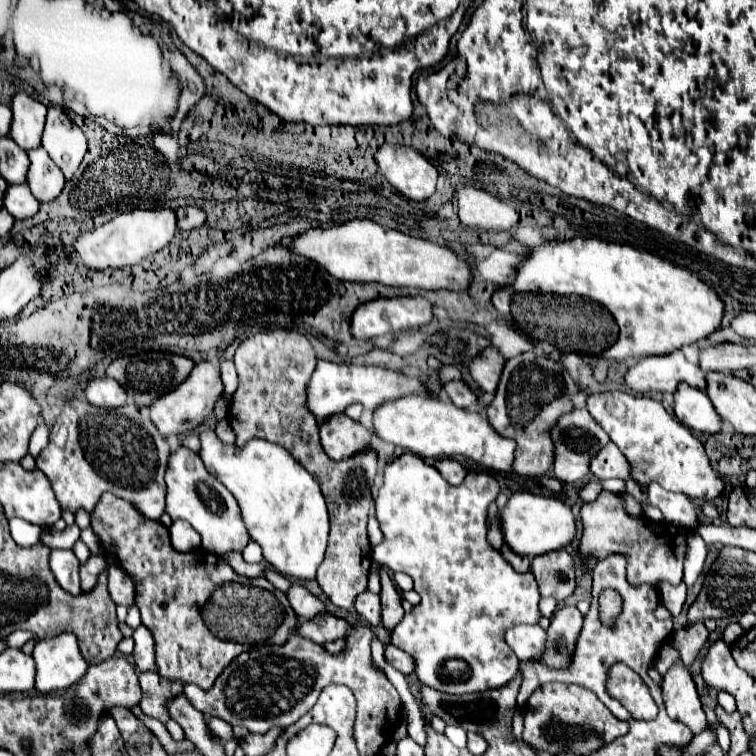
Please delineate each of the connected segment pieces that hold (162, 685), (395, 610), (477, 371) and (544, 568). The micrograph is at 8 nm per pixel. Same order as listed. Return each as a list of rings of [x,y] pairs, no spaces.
[[[140,672],[138,676],[142,686],[142,700],[140,700],[142,712],[166,724],[170,720],[166,704],[178,694],[182,694],[184,684],[160,678],[156,672]]]
[[[380,570],[380,582],[382,582],[382,624],[388,632],[394,630],[394,626],[404,618],[404,610],[400,604],[400,594],[394,586],[394,582],[390,580],[388,572]]]
[[[488,346],[468,362],[468,368],[472,378],[478,382],[478,386],[484,392],[494,394],[500,380],[500,372],[504,368],[504,358],[494,346]]]
[[[564,548],[536,556],[532,560],[532,574],[536,576],[542,596],[554,596],[562,602],[574,592],[576,568],[572,556]]]

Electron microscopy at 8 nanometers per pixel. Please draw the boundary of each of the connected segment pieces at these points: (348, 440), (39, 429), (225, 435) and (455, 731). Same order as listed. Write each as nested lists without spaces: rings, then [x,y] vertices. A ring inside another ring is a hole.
[[[336,414],[320,424],[320,444],[332,460],[344,460],[370,444],[370,432],[346,414]]]
[[[40,422],[40,424],[36,426],[36,430],[32,432],[32,438],[30,438],[30,452],[32,452],[34,458],[36,458],[42,448],[48,444],[48,436],[50,436],[48,424],[46,424],[46,422]]]
[[[228,420],[218,422],[218,426],[216,426],[216,436],[218,436],[224,444],[234,444],[234,440],[236,440],[236,434],[232,432]]]
[[[446,726],[446,736],[458,748],[466,748],[466,730],[460,726]]]

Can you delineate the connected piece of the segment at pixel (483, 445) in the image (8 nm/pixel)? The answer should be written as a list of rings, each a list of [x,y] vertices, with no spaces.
[[[404,396],[396,402],[386,402],[374,412],[374,432],[386,442],[406,448],[422,458],[464,456],[480,466],[498,472],[510,472],[514,462],[516,442],[500,436],[480,412],[470,412],[454,406],[450,400],[428,396]]]

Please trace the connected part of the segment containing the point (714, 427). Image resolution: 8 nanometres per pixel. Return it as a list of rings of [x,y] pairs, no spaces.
[[[678,386],[674,394],[674,414],[690,430],[704,434],[718,434],[722,430],[722,418],[712,406],[706,392],[692,386]]]

